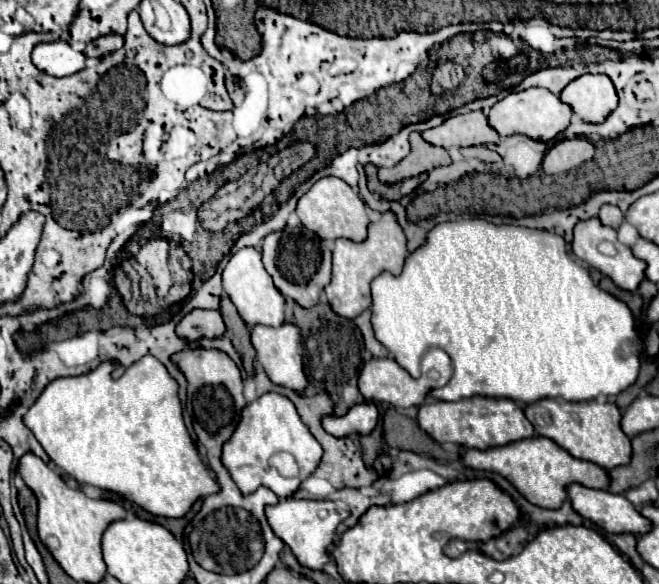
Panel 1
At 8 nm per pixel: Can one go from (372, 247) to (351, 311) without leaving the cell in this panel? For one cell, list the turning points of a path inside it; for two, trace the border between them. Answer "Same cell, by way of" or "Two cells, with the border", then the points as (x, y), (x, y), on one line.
Same cell, by way of (353, 279)

